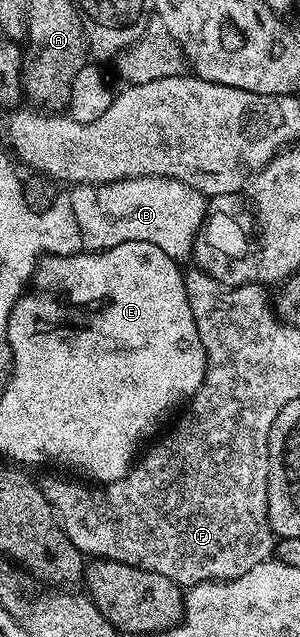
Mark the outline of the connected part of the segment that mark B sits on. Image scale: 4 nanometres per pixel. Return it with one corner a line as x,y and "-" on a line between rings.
153,175
113,183
86,183
73,186
71,191
70,202
74,217
78,221
80,242
89,251
103,251
105,247
122,245
126,241
150,241
150,245
158,245
158,249
162,249
166,257
184,261
184,258
192,255
192,245
196,242
210,210
209,200
198,189
177,179

